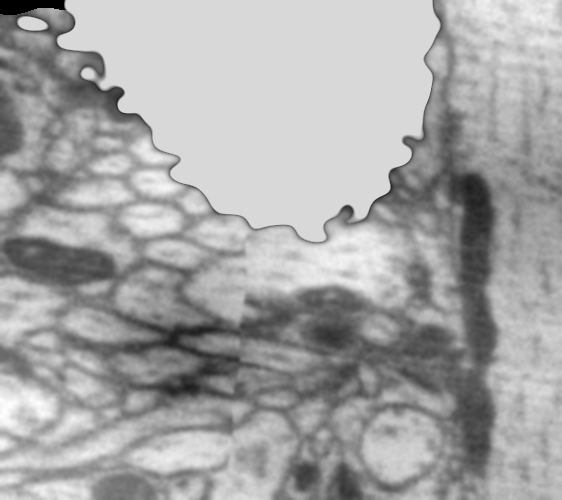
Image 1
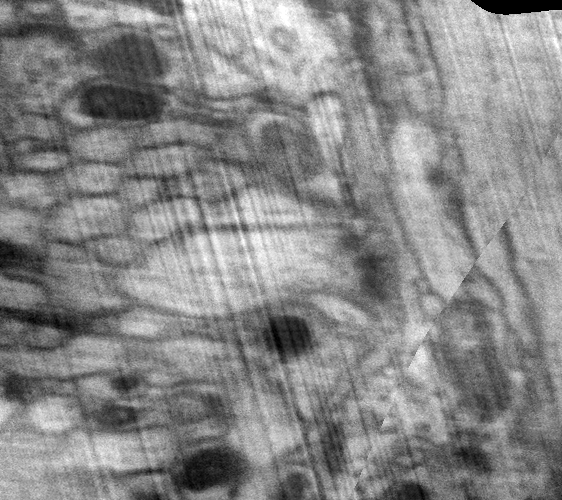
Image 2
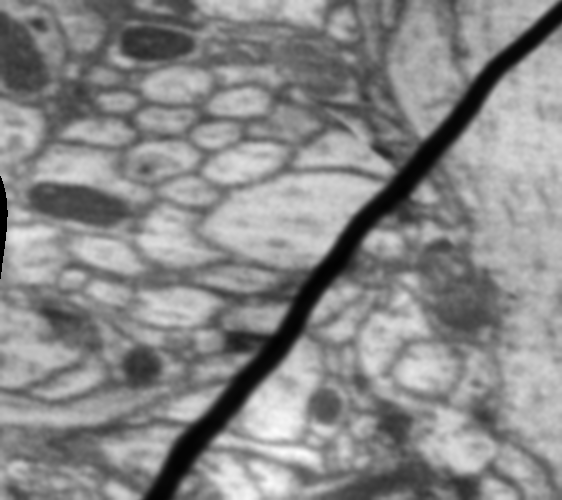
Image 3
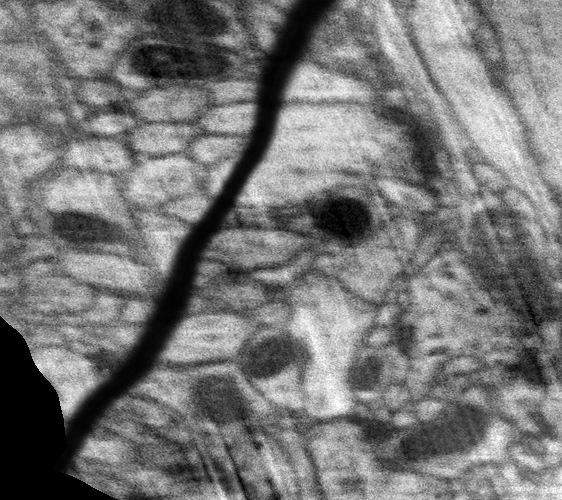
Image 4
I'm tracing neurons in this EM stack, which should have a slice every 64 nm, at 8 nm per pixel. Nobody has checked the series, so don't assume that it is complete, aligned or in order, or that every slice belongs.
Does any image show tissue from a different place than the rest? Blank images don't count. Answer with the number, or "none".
none

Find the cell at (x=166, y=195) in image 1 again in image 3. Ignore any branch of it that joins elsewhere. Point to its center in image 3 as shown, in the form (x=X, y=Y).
(x=155, y=123)

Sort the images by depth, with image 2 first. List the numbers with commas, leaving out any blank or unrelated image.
2, 4, 3, 1

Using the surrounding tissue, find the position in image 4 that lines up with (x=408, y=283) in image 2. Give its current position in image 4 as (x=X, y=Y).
(x=459, y=155)

